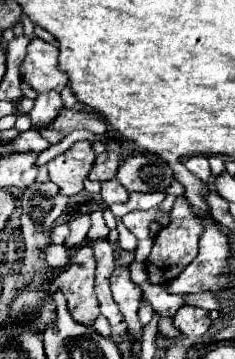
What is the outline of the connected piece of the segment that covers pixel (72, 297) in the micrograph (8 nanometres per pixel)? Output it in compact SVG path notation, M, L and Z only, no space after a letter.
M81 245L77 247L69 267L61 271L51 283L51 291L63 291L73 319L85 325L91 325L99 315L99 303L93 291L93 273L93 251L89 245Z

